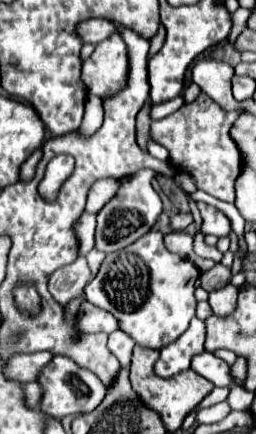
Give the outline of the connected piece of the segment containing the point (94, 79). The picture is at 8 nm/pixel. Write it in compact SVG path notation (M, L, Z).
M110 36L100 42L82 68L82 80L88 86L88 92L100 98L120 92L126 86L126 78L128 52L122 36Z

